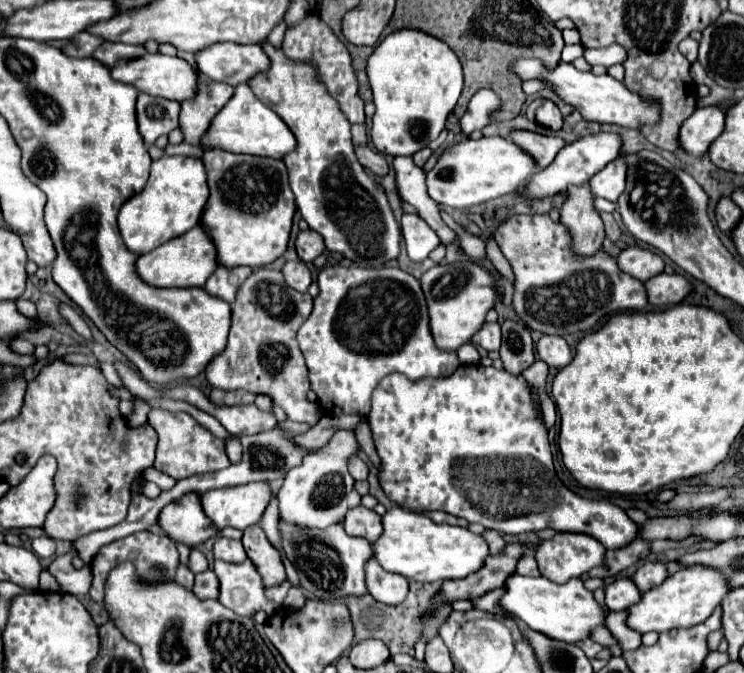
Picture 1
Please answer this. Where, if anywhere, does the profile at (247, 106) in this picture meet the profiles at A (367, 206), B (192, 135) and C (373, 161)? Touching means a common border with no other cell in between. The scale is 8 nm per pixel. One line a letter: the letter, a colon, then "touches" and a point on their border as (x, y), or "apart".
A: touches (278, 116)
B: touches (217, 113)
C: apart

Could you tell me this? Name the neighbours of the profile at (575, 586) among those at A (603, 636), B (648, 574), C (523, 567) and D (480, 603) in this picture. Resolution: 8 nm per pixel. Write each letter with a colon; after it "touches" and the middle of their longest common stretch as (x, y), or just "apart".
A: touches (595, 629)
B: apart
C: touches (526, 575)
D: touches (501, 604)

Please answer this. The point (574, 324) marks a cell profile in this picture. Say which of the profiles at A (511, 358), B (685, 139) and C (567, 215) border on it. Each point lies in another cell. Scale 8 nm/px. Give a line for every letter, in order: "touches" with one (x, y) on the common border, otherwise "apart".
A: touches (523, 323)
B: apart
C: touches (570, 243)

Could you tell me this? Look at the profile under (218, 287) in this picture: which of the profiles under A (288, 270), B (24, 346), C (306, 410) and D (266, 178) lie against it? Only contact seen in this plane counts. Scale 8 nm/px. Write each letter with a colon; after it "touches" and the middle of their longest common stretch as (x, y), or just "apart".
A: apart
B: apart
C: touches (241, 286)
D: touches (235, 267)

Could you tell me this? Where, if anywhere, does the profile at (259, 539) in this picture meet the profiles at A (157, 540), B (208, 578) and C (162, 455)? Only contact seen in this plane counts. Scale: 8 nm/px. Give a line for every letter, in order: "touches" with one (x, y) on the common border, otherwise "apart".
A: apart
B: apart
C: apart

